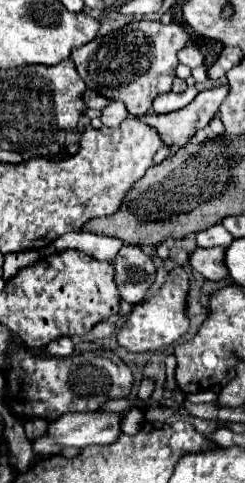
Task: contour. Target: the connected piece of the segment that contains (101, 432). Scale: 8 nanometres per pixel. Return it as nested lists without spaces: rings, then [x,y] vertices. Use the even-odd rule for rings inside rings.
[[[83,412],[83,414],[63,414],[63,418],[59,418],[57,422],[49,424],[49,432],[45,438],[37,438],[33,442],[33,452],[39,458],[47,458],[57,454],[59,448],[63,446],[75,446],[75,448],[83,448],[83,446],[109,446],[113,442],[117,442],[117,438],[121,436],[121,422],[123,422],[123,414],[119,412]]]

